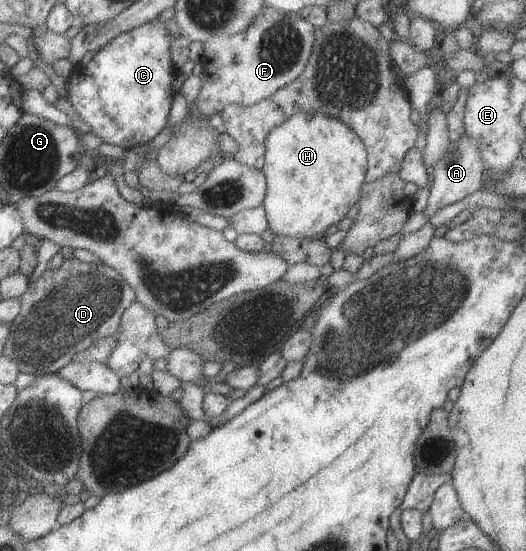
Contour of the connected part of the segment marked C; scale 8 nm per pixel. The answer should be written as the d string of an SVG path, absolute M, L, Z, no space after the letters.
M161 19L145 23L133 31L119 35L113 43L103 47L93 59L85 65L74 65L69 79L69 97L75 113L91 127L91 133L101 137L107 144L118 145L133 150L138 145L146 145L153 141L169 123L173 99L177 91L173 89L173 81L180 69L171 59L173 35Z

